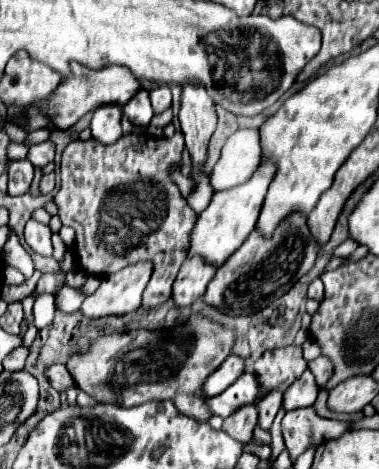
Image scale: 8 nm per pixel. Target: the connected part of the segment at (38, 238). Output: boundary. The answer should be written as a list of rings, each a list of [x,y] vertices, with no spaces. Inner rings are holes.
[[[31,218],[25,225],[24,238],[33,252],[37,252],[41,256],[51,256],[53,254],[49,226],[39,224],[39,222]]]

